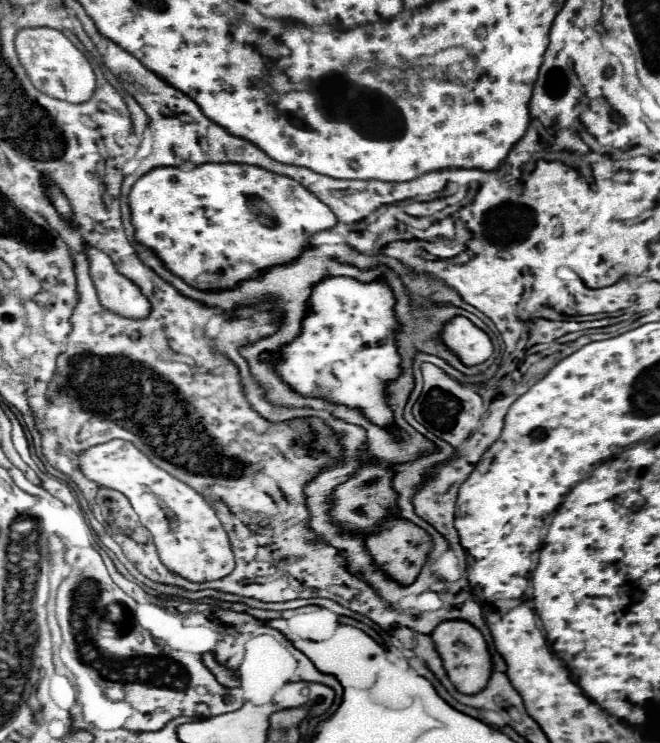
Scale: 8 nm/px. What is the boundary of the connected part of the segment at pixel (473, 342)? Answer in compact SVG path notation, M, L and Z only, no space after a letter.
M454 316L448 320L440 332L440 340L460 358L464 366L482 364L494 354L490 336L466 316Z

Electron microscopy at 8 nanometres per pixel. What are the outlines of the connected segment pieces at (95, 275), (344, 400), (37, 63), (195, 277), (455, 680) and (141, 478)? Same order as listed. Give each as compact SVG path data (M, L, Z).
M86 246L84 254L88 256L90 276L104 308L128 318L144 318L150 312L146 296L128 278L116 272L112 260L104 252Z
M350 276L324 278L312 288L312 294L308 298L308 310L302 318L300 334L290 344L284 344L278 350L278 354L262 352L260 360L272 362L274 372L300 396L324 398L334 404L356 408L364 414L366 420L396 436L394 410L388 406L388 392L386 392L388 382L396 380L402 374L400 366L402 358L398 354L392 336L392 328L398 328L394 306L396 306L394 292L384 278L378 278L374 282L360 282Z
M52 28L20 30L16 34L16 52L28 78L40 92L70 104L82 104L94 96L96 76L92 72L92 66L86 56L62 32Z
M183 162L177 167L162 166L162 168L154 168L148 174L144 174L132 186L132 192L130 192L130 212L132 212L132 226L134 226L136 240L142 246L150 248L172 274L176 274L188 286L192 286L196 290L202 290L202 292L234 290L234 288L240 286L240 282L256 278L256 276L262 276L268 268L272 268L276 264L290 264L290 262L298 260L300 254L306 248L312 248L312 236L316 232L328 230L328 228L336 226L336 222L338 222L336 216L334 216L334 212L326 204L322 204L312 192L308 192L300 182L296 182L296 180L292 180L288 176L278 176L274 172L262 170L258 166L250 166L250 164L202 164L202 166L196 166L192 162Z
M462 620L442 622L434 630L432 638L434 638L436 650L438 650L438 654L440 654L442 662L444 662L444 668L448 672L448 678L456 686L458 692L462 692L462 694L478 694L478 690L486 688L486 684L490 680L490 674L492 674L492 658L490 658L484 636L472 624L462 622Z
M110 440L84 450L76 460L86 478L128 496L140 522L152 532L160 560L170 572L190 582L208 582L224 578L234 570L236 562L228 534L212 506L188 484L152 464L132 442Z

